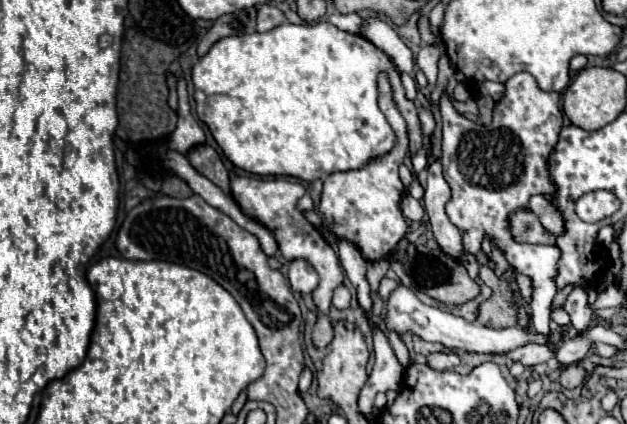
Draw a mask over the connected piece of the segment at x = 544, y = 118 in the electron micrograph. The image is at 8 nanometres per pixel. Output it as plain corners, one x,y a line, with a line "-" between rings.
516,73
510,77
510,81
506,81
506,93
504,99
500,99
494,107
492,125
484,127
458,115
446,95
442,95
440,101
440,115
444,123
440,161
444,167
444,179
452,189
452,197
446,203
446,213
450,221
462,231
464,249
468,253
478,253
482,237
486,235
496,241
500,251
504,251
512,269
532,277
532,325
536,333
550,335
550,303
556,295
554,273
558,249
550,245
514,243
508,233
506,217
514,209
526,207
532,195
554,193
548,173
548,157
558,141
564,119
560,111
560,95
556,91
538,89
530,73

